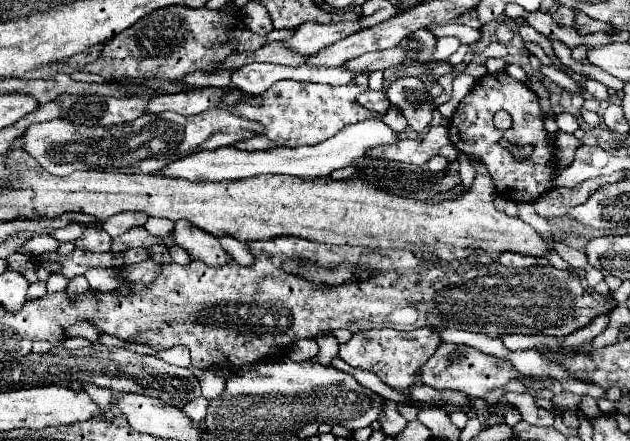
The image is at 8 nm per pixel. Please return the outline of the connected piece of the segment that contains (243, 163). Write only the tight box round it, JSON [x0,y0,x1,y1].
[160,118,400,180]

